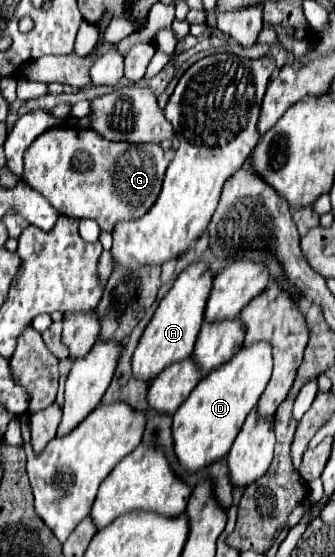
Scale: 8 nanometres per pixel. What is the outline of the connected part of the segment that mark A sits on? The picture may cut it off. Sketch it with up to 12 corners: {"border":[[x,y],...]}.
{"border":[[178,275],[134,349],[132,373],[152,381],[192,355],[212,275]]}

